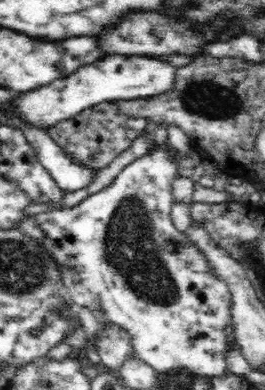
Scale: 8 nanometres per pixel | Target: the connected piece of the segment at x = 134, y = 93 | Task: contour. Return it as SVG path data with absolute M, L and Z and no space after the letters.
M123 54L107 55L104 59L87 62L84 67L78 69L66 79L59 79L46 87L22 93L16 104L18 110L29 123L35 123L43 129L49 125L55 125L57 121L76 116L82 110L111 100L141 99L147 96L155 96L173 90L178 78L178 67L166 62L147 58L139 55L129 56Z

